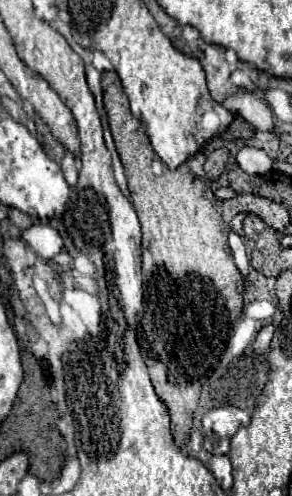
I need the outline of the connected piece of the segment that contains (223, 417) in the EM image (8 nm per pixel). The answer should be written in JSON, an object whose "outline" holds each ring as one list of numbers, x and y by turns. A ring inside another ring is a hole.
{"outline":[[235,406,213,408,203,416,203,448,211,454,227,454,229,440,237,428,247,426,251,416]]}

